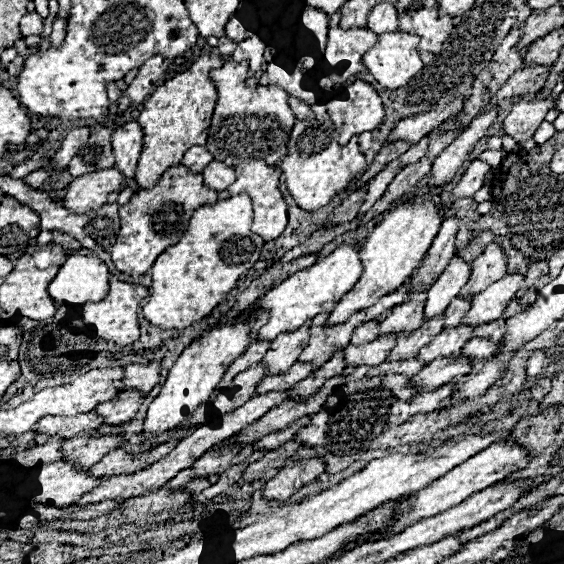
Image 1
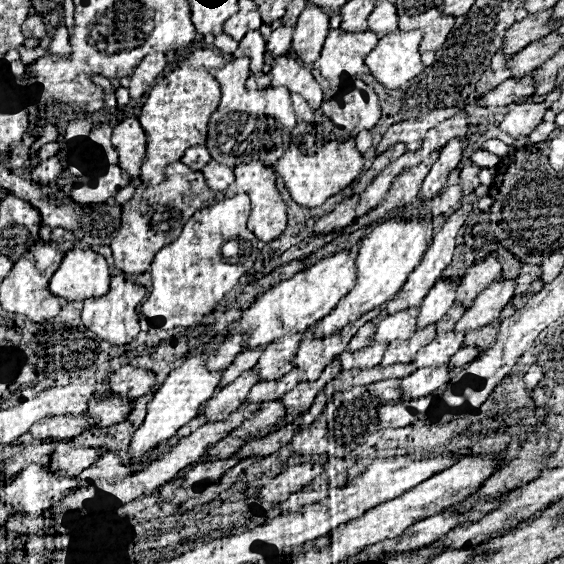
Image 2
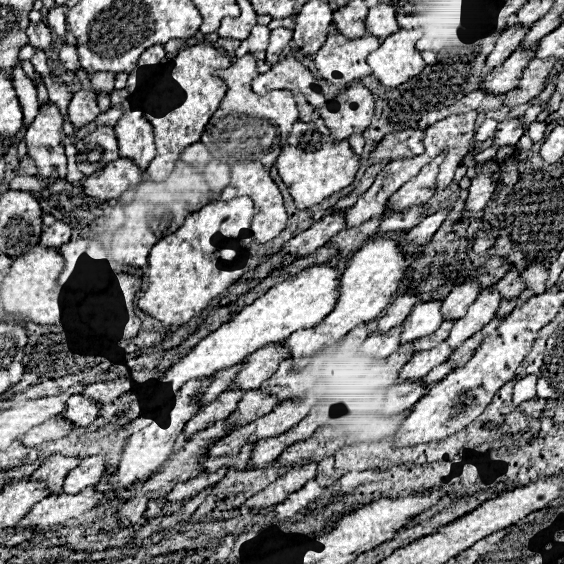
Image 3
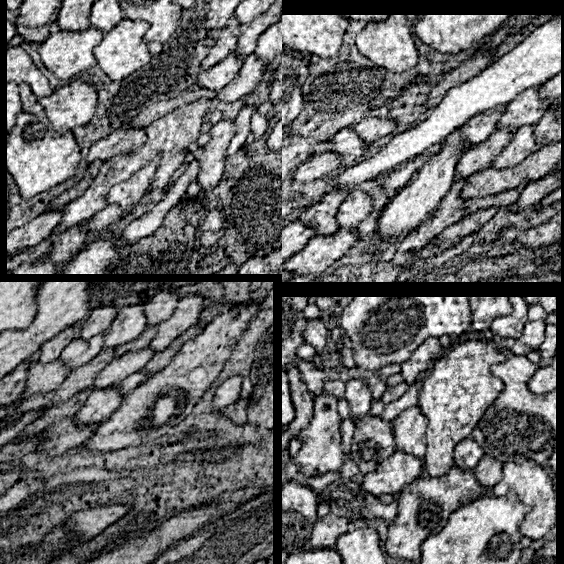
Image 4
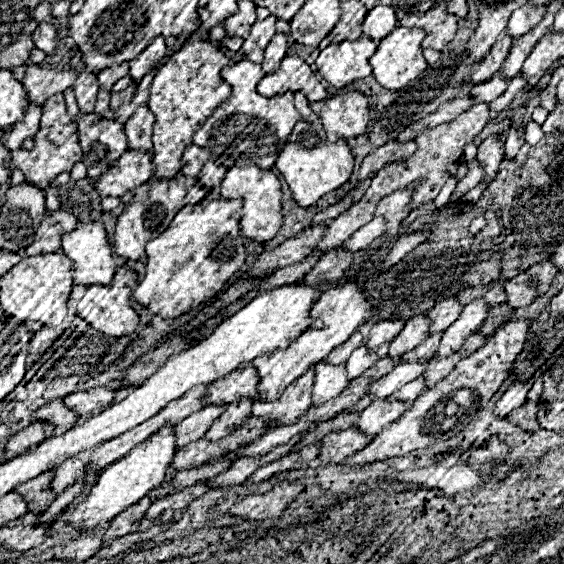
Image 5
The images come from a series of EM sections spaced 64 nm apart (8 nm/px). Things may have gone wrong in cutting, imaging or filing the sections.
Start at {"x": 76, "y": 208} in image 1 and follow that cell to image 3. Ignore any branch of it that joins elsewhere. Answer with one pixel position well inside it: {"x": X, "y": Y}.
{"x": 124, "y": 174}

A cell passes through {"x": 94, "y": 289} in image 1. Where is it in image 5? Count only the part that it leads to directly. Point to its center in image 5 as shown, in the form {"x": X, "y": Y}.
{"x": 89, "y": 247}

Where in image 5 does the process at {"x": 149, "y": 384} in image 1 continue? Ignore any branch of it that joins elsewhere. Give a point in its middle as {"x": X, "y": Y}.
{"x": 85, "y": 403}

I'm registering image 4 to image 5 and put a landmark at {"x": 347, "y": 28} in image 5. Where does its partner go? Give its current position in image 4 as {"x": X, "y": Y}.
{"x": 72, "y": 20}

